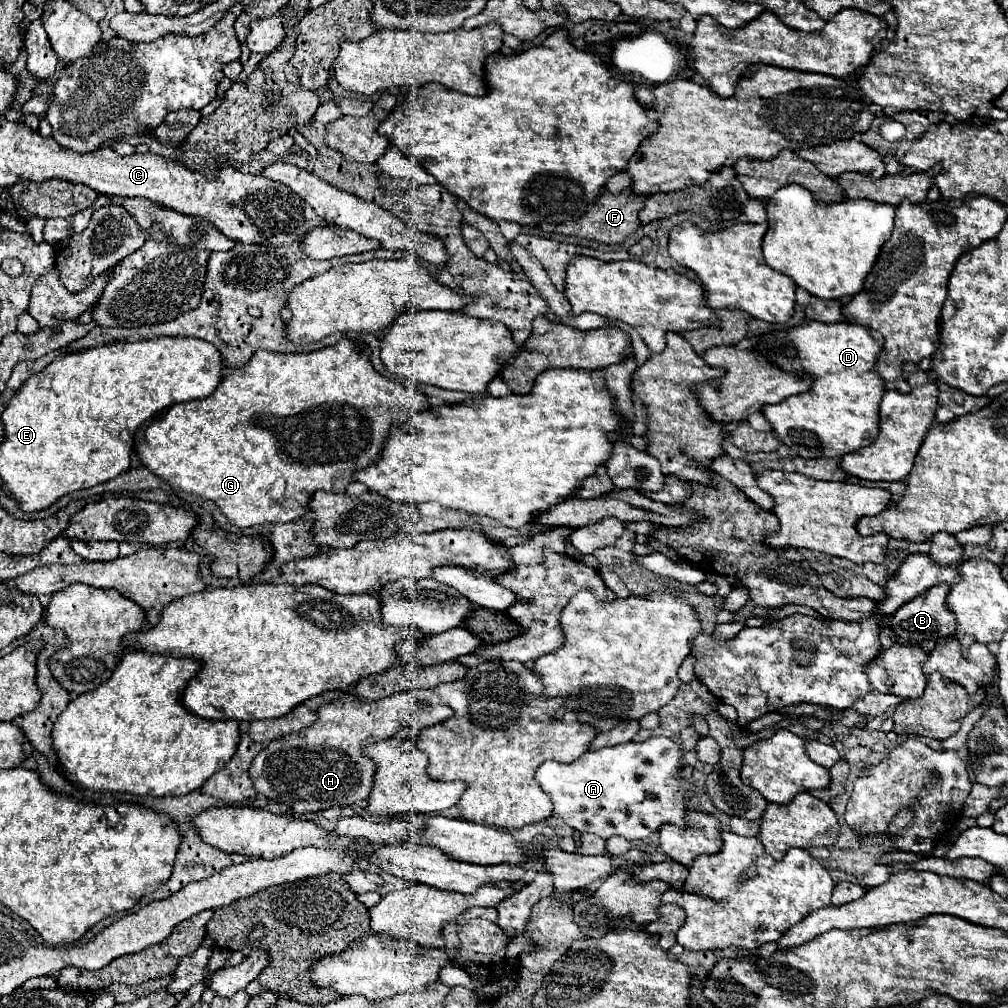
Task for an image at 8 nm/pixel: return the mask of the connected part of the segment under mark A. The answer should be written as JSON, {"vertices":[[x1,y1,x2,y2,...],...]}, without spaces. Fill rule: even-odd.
{"vertices":[[652,737,642,743,624,743,586,751,572,763,546,761,538,767,536,779,550,795,554,815,580,833,594,833,602,839,622,835,628,841,648,839,660,825,686,825,686,797,692,783,678,783,682,769,680,745,668,737]]}

